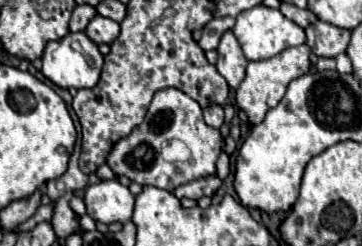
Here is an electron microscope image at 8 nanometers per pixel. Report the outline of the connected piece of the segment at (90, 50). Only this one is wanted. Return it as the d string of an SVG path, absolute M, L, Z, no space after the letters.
M70 32L68 36L54 40L46 46L44 56L42 56L42 74L50 82L54 82L56 86L66 88L66 90L70 90L70 88L76 88L76 90L92 88L92 86L98 84L102 62L104 62L104 58L100 54L98 46L86 34L80 34L80 32L72 34Z

